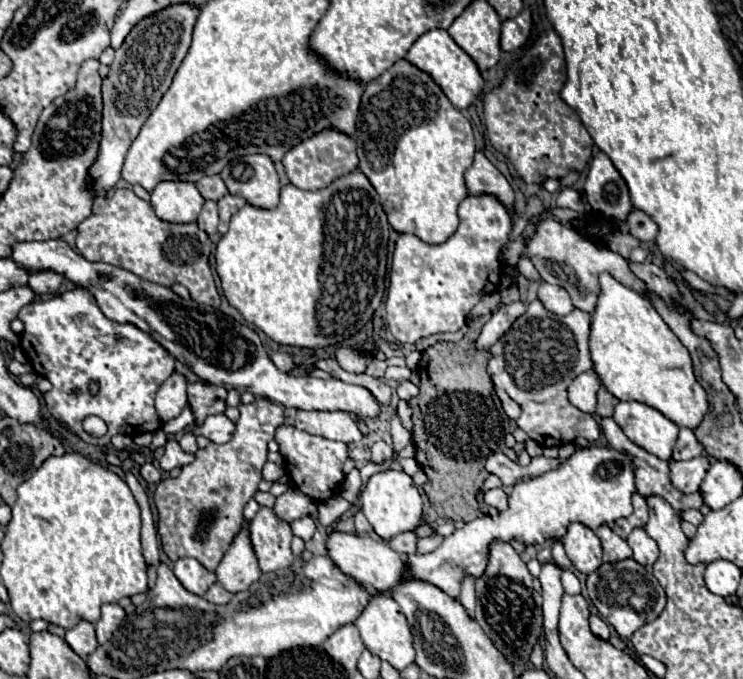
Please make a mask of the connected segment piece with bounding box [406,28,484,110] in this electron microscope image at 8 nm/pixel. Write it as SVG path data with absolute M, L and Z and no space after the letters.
M442 28L430 30L424 36L420 36L420 40L416 40L416 44L412 44L412 48L408 50L406 56L408 56L408 60L412 60L412 64L416 64L418 68L424 68L424 72L428 72L440 84L440 88L444 88L444 94L448 96L448 100L460 110L472 106L484 90L484 78L482 78L476 62Z

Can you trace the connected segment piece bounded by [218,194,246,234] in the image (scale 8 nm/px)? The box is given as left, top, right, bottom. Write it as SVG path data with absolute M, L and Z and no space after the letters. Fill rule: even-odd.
M226 194L226 196L218 202L218 210L220 210L220 226L218 226L218 230L220 230L220 234L224 234L224 232L228 230L228 222L230 222L230 218L232 218L232 214L234 214L236 210L240 210L244 204L246 204L244 198L232 196L232 194Z

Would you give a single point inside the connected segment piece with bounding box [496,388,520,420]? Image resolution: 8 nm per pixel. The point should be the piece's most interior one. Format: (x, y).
(510, 407)

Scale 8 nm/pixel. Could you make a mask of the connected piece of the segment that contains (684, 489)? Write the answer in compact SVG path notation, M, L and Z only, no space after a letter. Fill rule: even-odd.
M698 456L692 460L680 460L680 462L670 460L670 482L682 494L694 494L698 492L708 468L710 468L710 462L706 456Z

